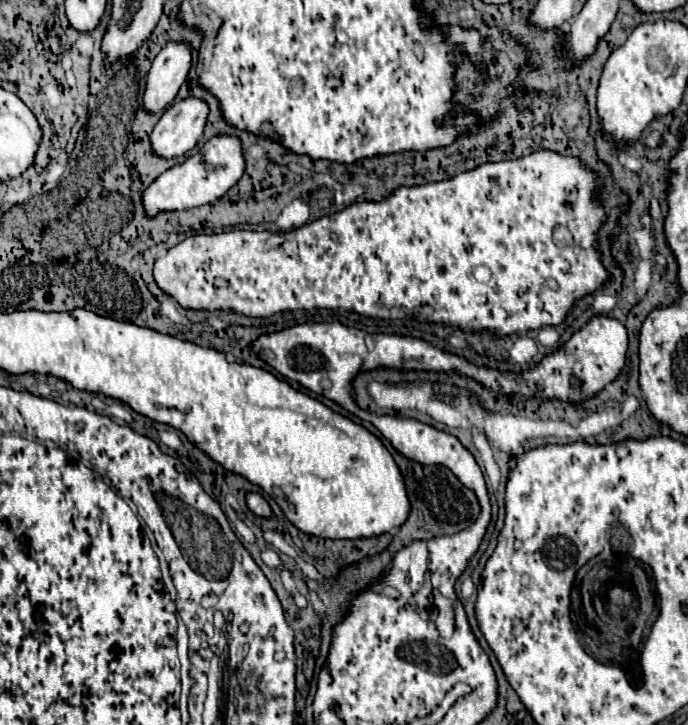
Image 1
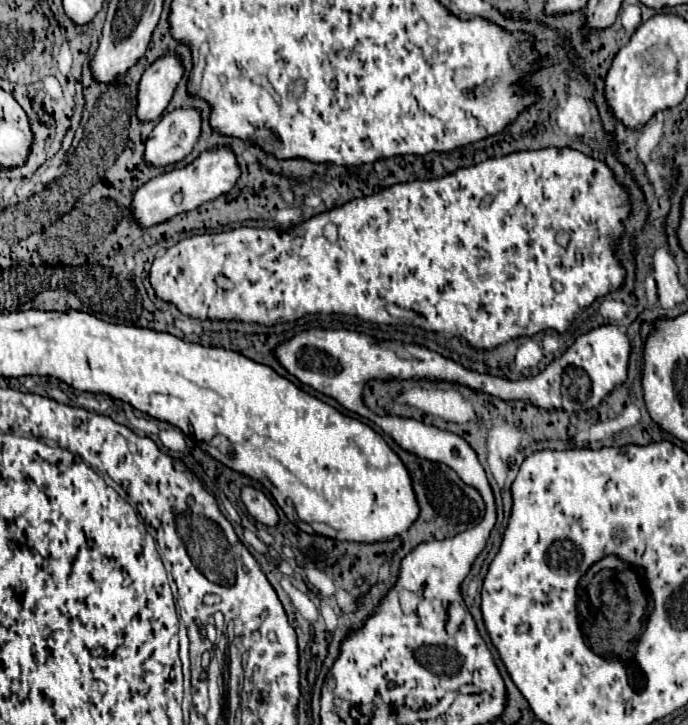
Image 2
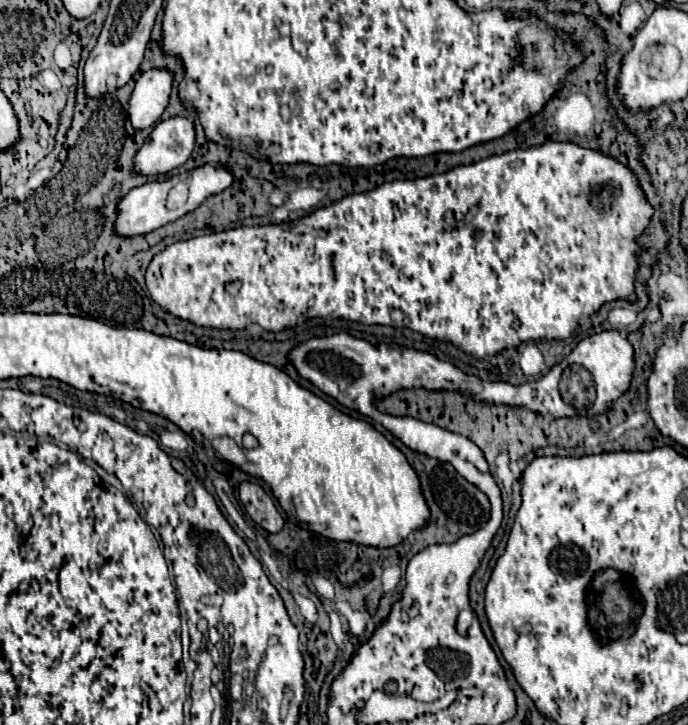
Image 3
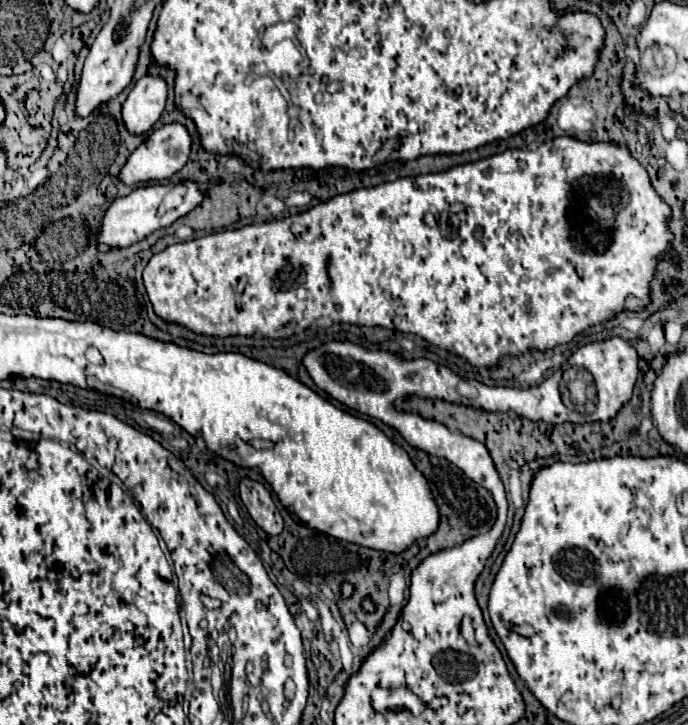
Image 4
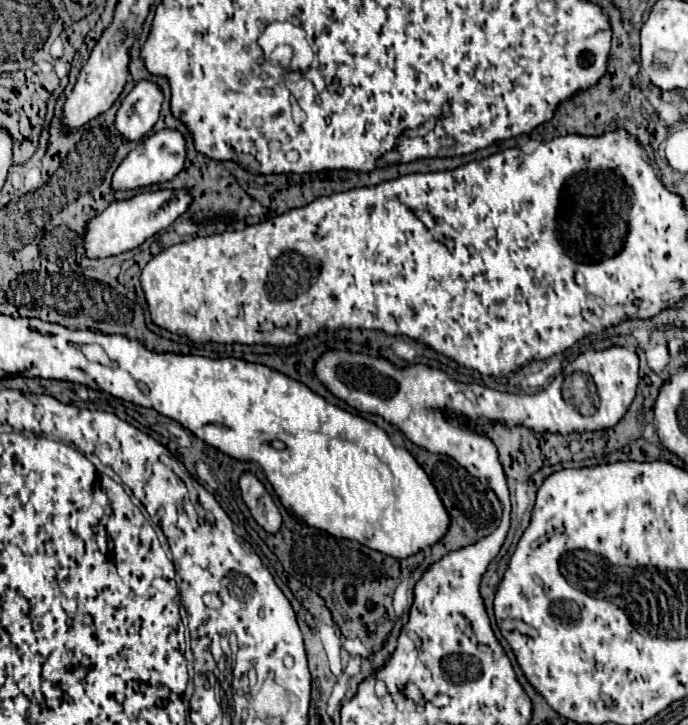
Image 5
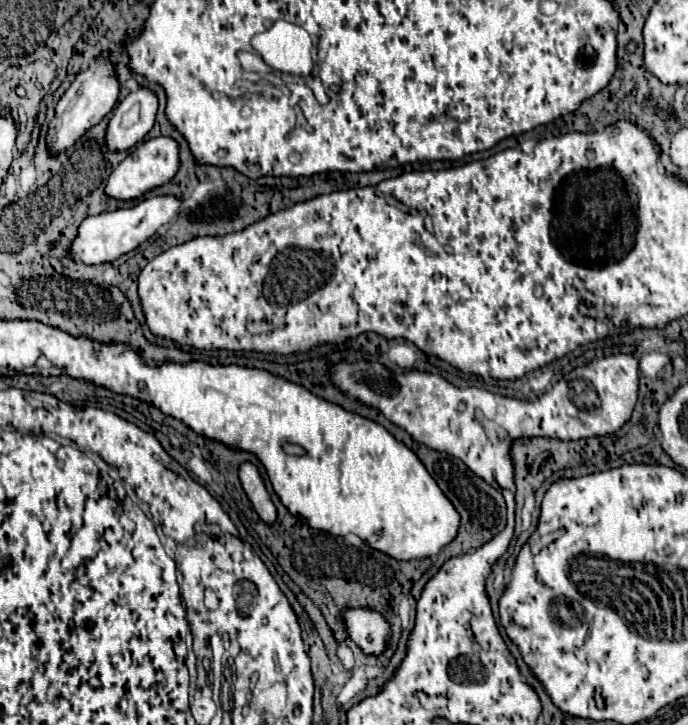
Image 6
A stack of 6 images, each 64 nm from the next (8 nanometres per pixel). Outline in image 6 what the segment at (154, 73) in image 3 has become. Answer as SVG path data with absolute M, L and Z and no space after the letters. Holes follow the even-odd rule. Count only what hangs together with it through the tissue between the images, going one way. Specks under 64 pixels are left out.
M138 88L130 92L120 106L114 110L114 116L106 128L106 148L110 152L124 152L144 140L144 136L154 126L158 110L158 98L148 88Z

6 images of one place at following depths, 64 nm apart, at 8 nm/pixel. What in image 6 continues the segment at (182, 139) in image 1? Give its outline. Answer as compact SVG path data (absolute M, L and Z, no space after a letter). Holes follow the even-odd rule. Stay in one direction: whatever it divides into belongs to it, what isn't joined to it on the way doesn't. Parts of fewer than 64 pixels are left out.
M158 136L152 140L146 140L144 144L138 144L124 162L120 162L120 166L110 174L108 184L106 184L106 196L114 198L114 200L136 200L142 194L146 194L152 188L158 188L162 184L166 184L168 180L174 178L174 174L180 168L180 160L178 160L178 144L170 138Z

